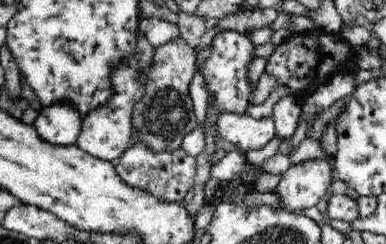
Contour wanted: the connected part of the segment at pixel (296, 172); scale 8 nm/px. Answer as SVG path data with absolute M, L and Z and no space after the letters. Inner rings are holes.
M315 158L314 160L305 160L289 166L289 169L282 173L274 192L278 193L280 199L284 201L286 207L283 210L289 209L299 213L301 209L317 205L334 180L329 160L327 158Z

